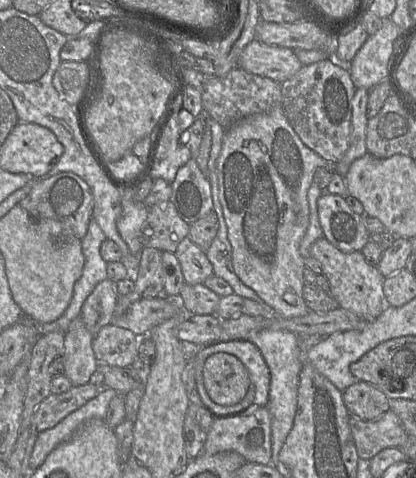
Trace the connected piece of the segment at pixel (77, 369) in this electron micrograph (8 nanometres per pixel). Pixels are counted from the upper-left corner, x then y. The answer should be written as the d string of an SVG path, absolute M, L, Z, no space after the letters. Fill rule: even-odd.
M81 318L74 319L64 333L64 376L72 386L82 386L94 381L98 361L92 349L93 335Z

